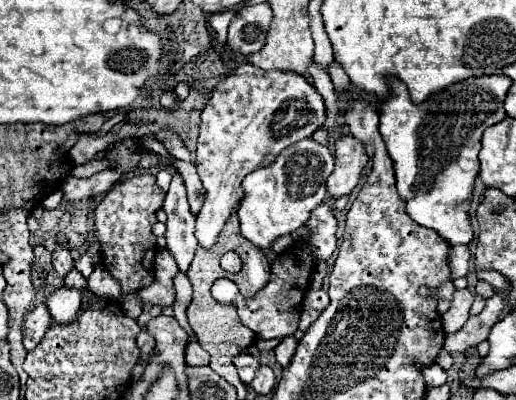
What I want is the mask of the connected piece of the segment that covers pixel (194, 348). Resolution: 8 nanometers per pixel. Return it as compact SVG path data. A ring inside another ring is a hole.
M189 339L189 345L185 349L185 363L189 367L193 367L193 365L207 365L209 363L209 353L205 353L201 349L197 339Z

